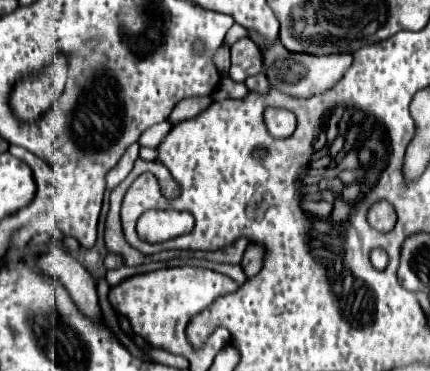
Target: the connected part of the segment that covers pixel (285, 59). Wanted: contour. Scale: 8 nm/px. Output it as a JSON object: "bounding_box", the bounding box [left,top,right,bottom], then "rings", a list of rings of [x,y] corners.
{"bounding_box":[265,45,353,97],"rings":[[[271,45],[265,49],[265,75],[271,87],[281,89],[281,93],[287,93],[291,97],[313,97],[317,93],[323,93],[325,89],[331,89],[345,69],[353,63],[351,55],[307,55],[307,53],[291,53],[283,45]]]}

